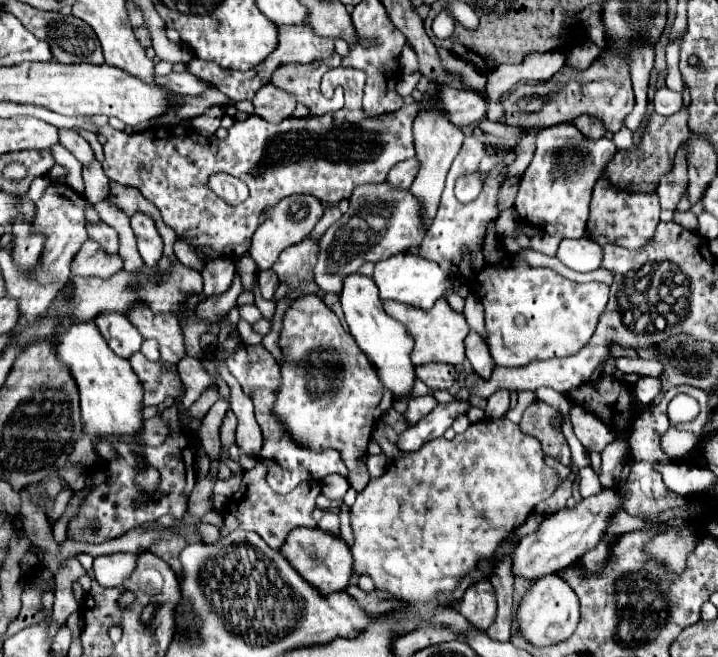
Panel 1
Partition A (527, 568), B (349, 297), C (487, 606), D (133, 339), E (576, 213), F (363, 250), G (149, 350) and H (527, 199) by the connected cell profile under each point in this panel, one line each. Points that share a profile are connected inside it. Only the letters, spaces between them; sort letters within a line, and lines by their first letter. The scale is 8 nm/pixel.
A
B
C
D
E H
F
G

